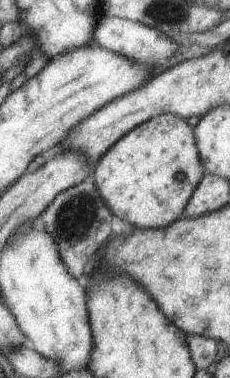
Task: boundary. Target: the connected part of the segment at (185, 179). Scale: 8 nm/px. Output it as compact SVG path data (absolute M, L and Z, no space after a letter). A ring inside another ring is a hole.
M174 114L154 116L152 119L138 125L138 127L131 129L124 137L114 142L114 145L111 145L110 149L106 150L106 153L101 155L101 158L96 162L94 170L96 187L98 187L102 199L107 203L111 212L116 217L120 217L122 221L131 223L132 226L138 226L139 228L163 228L185 215L185 209L189 199L205 173L205 167L202 165L202 160L196 145L195 128L188 124L187 119L175 116Z

